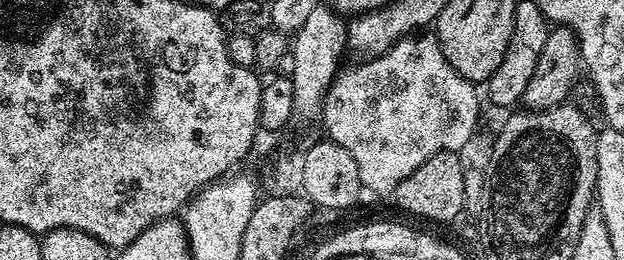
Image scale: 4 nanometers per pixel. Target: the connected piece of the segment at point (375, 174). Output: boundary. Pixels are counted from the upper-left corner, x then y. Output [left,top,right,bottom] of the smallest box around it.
[322,36,480,194]

